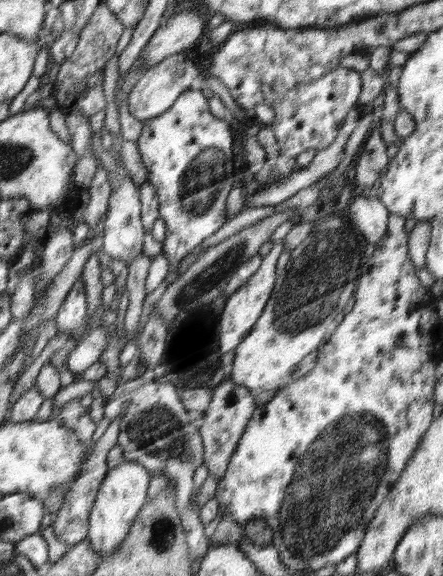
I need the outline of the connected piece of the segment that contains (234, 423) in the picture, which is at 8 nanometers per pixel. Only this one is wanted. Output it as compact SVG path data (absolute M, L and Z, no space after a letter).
M231 379L217 385L212 393L212 400L204 412L203 425L199 428L205 447L203 461L207 466L209 476L222 477L224 475L256 407L255 396L246 387L236 384Z

